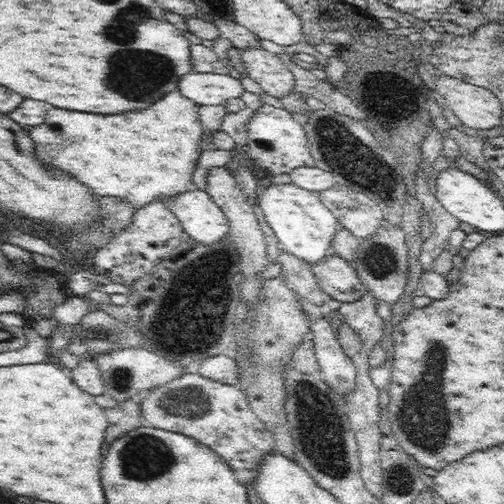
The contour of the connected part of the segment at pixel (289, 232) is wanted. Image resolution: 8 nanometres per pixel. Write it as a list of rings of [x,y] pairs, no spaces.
[[[292,182],[271,184],[261,191],[259,206],[278,238],[280,251],[293,254],[311,266],[327,256],[326,250],[332,246],[332,238],[340,224],[330,209],[320,201],[317,192],[298,188]]]

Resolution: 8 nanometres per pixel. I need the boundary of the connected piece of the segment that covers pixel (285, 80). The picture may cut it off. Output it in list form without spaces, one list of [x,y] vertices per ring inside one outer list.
[[[262,47],[244,48],[241,63],[249,80],[258,82],[265,93],[281,99],[293,92],[296,77],[277,55]]]

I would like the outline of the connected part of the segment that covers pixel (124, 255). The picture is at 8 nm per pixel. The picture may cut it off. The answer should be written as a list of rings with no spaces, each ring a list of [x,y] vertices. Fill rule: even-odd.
[[[154,200],[148,206],[136,209],[130,224],[98,248],[93,259],[95,271],[112,282],[130,286],[134,280],[152,272],[162,258],[170,256],[170,252],[181,243],[182,232],[182,223],[171,211],[170,204],[166,200]]]

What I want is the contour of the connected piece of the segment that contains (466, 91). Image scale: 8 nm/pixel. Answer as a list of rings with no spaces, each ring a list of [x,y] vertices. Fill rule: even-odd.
[[[442,74],[436,80],[436,88],[444,96],[445,105],[470,128],[488,130],[502,122],[501,102],[487,88]]]

